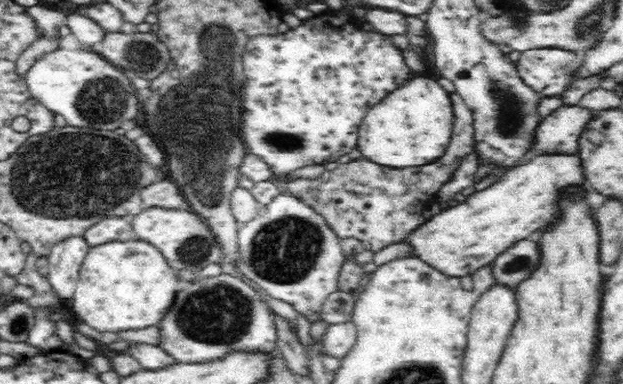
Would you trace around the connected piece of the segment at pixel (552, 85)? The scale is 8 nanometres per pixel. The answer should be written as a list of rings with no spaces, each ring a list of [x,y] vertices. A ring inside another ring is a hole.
[[[539,48],[521,52],[516,64],[518,77],[524,85],[532,87],[534,92],[542,92],[545,97],[562,94],[572,82],[572,72],[578,68],[579,59],[574,51],[559,48]]]

